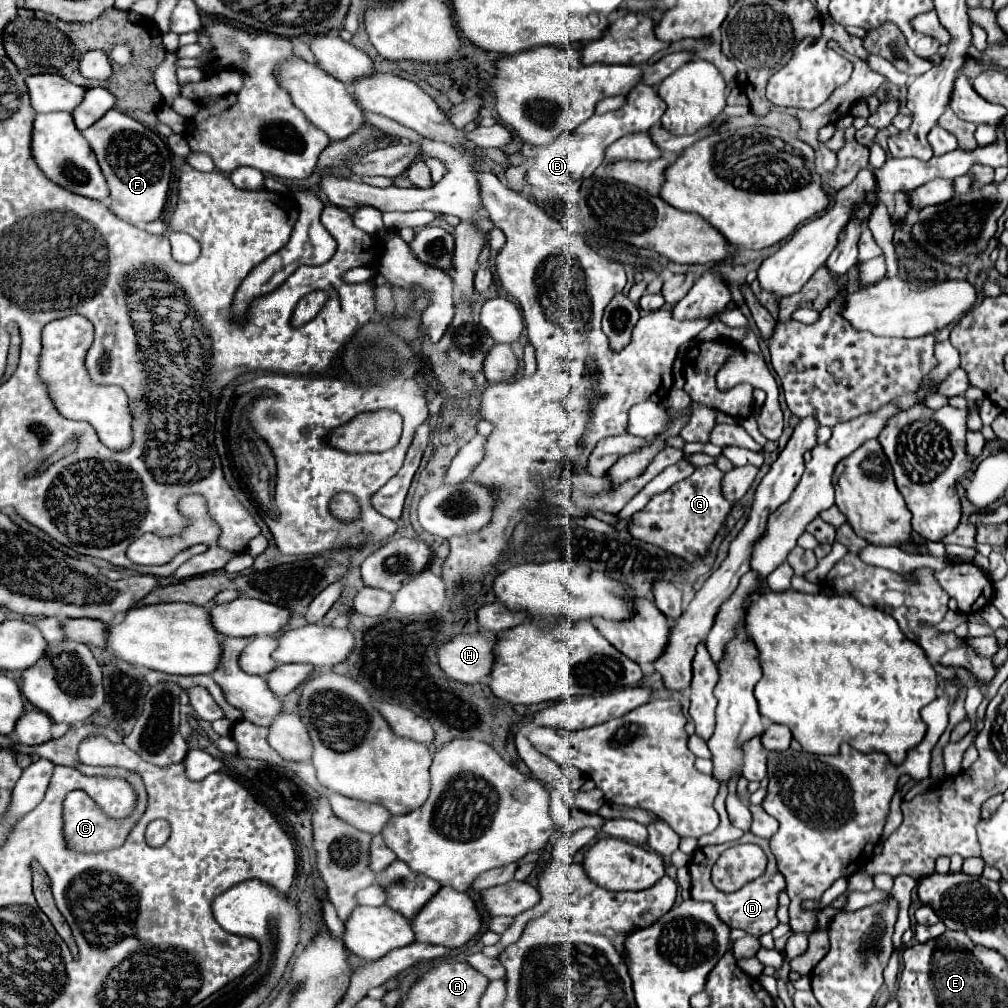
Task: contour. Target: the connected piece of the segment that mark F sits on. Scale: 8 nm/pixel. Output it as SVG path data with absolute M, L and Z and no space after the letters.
M110 109L94 125L82 131L82 135L88 139L108 181L112 199L110 211L132 225L156 221L166 203L170 183L170 153L160 135L118 109Z

